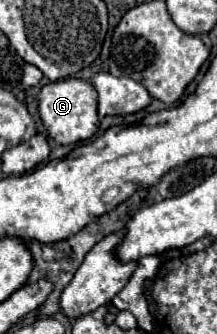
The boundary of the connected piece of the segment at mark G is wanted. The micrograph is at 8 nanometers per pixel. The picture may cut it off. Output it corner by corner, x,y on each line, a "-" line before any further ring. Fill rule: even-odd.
67,77
65,81
47,83
39,93
39,117
47,129
47,135
59,145
71,145
93,137
99,129
97,115
97,91
89,81

